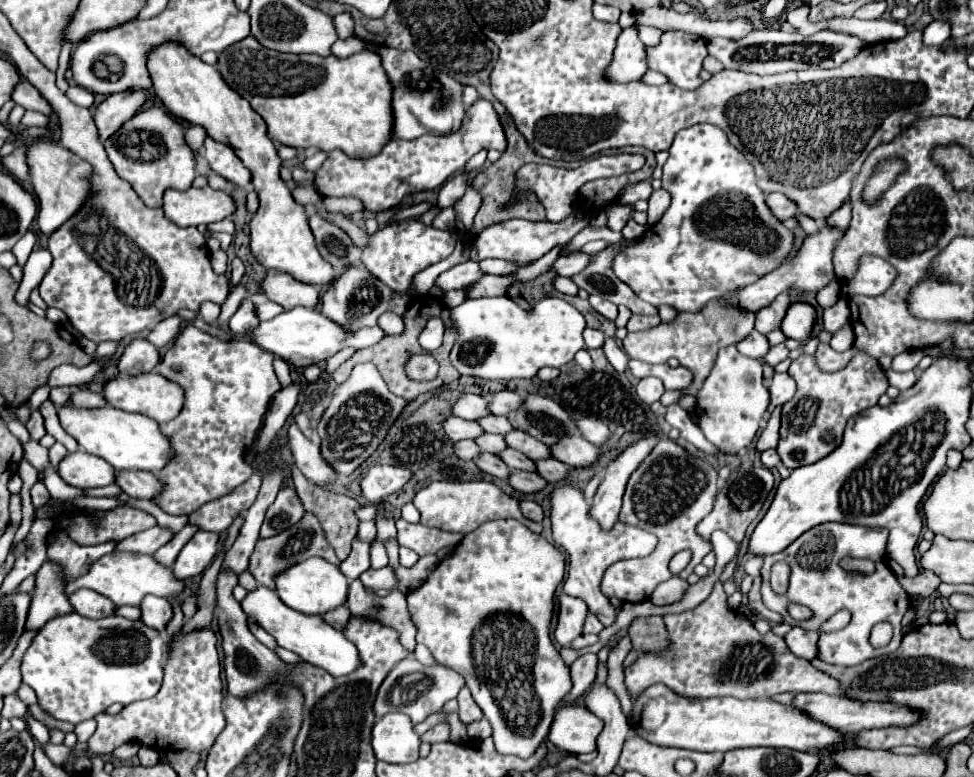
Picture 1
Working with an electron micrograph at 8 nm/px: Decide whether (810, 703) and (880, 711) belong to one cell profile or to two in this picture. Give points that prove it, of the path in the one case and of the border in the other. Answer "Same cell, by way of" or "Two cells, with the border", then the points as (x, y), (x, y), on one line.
Same cell, by way of (845, 717)

